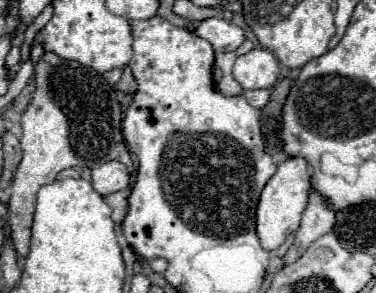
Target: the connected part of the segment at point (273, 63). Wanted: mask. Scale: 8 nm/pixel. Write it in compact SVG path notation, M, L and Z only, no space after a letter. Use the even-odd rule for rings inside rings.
M254 48L236 58L232 74L244 90L274 88L274 84L280 80L280 64L270 50Z

